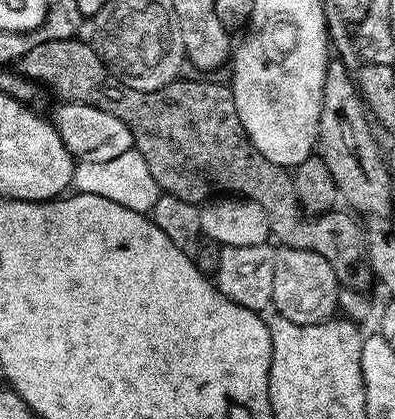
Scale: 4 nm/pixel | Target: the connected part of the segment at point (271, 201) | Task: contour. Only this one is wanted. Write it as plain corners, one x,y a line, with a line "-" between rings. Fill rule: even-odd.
79,37
45,41
44,44
37,45
17,60
17,70
37,84
46,87
47,83
53,94
60,95
60,100
93,105
93,109
105,109
105,113
113,113
113,117
125,121
125,125
129,125
134,150
139,151
141,157
145,157
145,165
149,165
149,173
153,173
153,181
157,181
160,192
176,195
181,197
181,201
196,205
202,204
212,194
211,183
223,190
220,192
238,193
242,198
252,199
257,205
261,205
261,209
265,209
265,217
271,230
270,238
276,239
276,244
293,249
306,249
317,253
317,257
325,257
344,288
363,289
367,282
372,282
371,262
367,259
367,235
358,223
360,220
347,209
332,209
318,215
309,215
303,210
295,195
292,172
269,161
269,157
261,157
261,153
257,153
255,146
247,140
241,117
237,117
233,93
226,82
210,83
207,77
180,77
156,91
129,89
129,85
119,83
117,77
111,75
105,61
101,61
90,42
83,40
82,43

